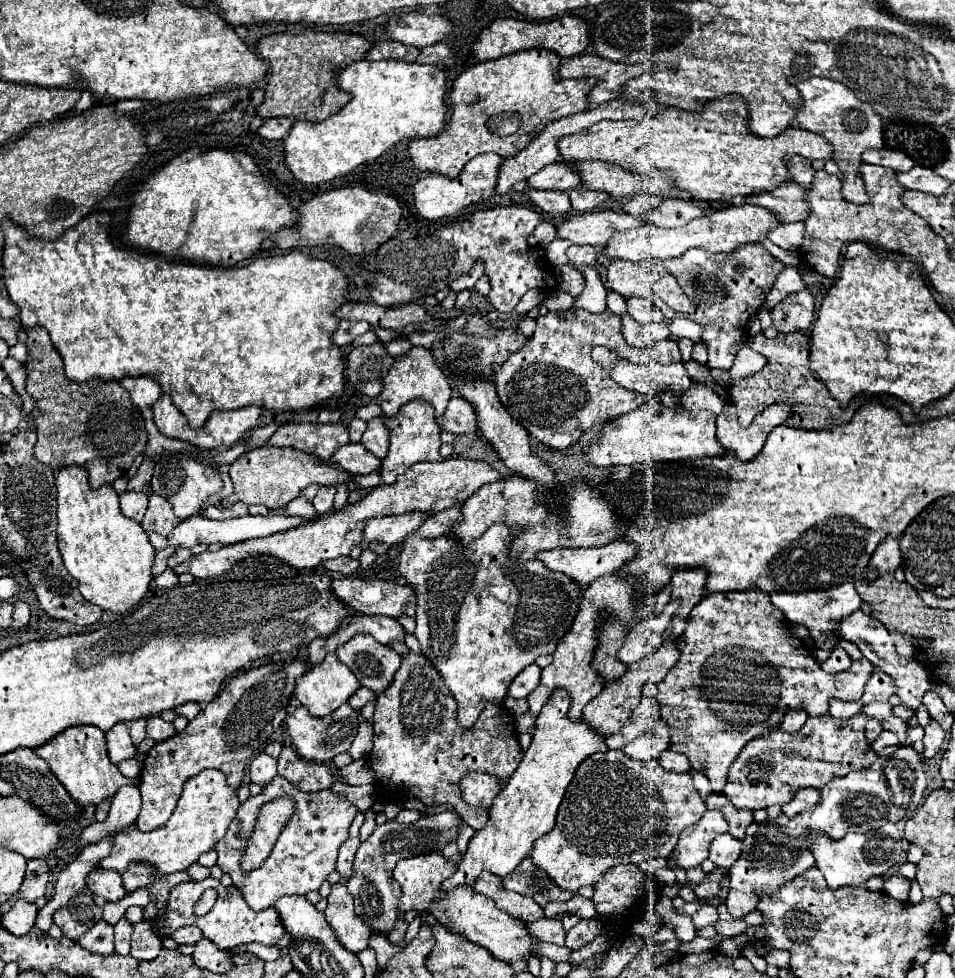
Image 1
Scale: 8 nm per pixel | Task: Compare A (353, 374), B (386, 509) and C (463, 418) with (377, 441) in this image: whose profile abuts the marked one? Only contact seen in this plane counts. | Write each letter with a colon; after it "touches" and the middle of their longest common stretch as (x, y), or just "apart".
A: apart
B: apart
C: apart

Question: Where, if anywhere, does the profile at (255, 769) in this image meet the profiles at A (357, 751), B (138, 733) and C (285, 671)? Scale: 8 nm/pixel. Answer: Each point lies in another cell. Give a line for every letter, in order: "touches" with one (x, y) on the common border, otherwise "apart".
A: apart
B: apart
C: touches (251, 759)

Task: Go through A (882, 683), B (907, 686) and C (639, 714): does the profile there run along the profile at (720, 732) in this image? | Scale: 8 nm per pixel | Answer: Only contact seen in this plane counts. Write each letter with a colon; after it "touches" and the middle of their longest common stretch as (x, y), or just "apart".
A: touches (866, 683)
B: touches (869, 661)
C: touches (658, 706)

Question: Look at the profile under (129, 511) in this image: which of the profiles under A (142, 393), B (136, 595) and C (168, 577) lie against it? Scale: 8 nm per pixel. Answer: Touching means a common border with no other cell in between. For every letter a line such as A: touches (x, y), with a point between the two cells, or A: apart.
A: apart
B: touches (124, 515)
C: apart

